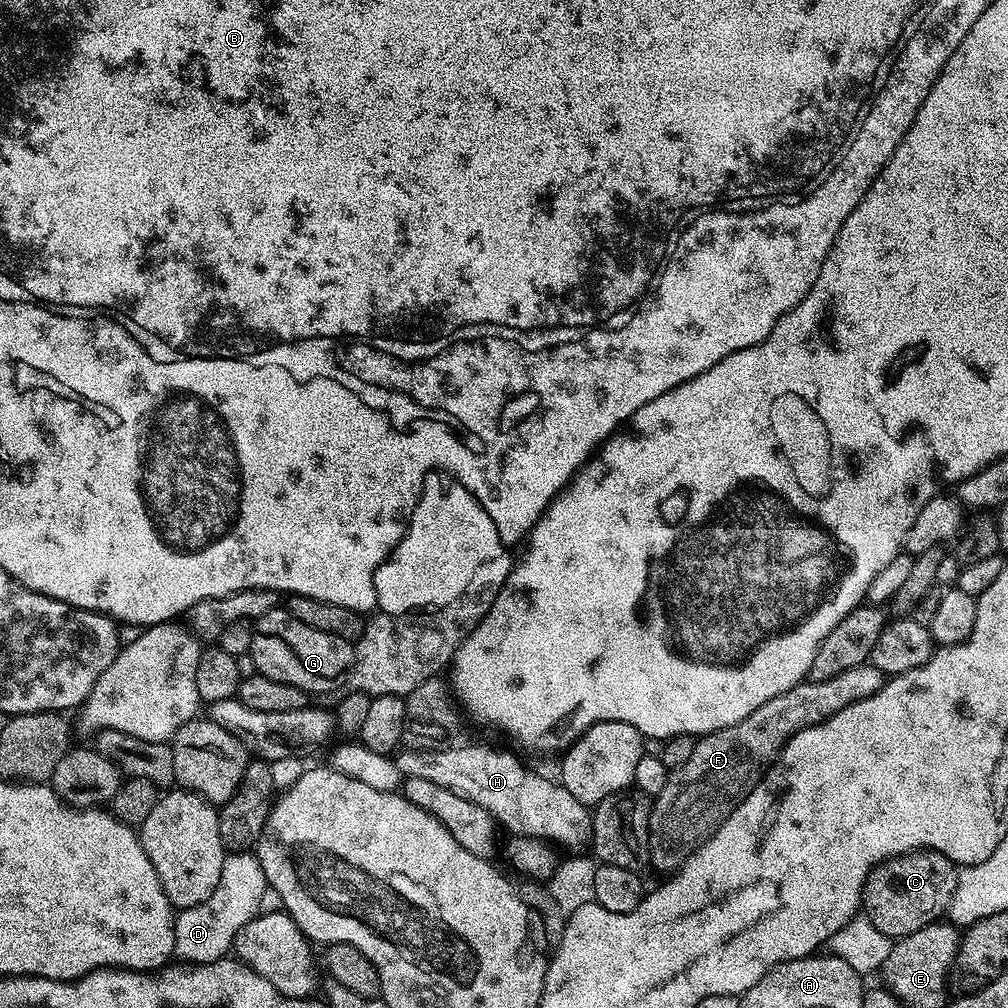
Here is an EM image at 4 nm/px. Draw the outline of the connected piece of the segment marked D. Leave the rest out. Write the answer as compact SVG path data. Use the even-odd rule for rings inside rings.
M233 851L225 855L222 876L210 898L198 906L183 908L176 915L175 957L194 966L223 959L233 949L236 936L246 922L260 914L265 894L268 894L265 872L253 851Z

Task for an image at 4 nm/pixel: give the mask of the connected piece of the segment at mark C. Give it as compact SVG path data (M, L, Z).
M921 850L910 852L895 858L889 858L879 864L868 876L864 884L863 911L868 921L877 928L885 938L899 938L914 934L914 930L922 930L922 926L937 923L947 913L948 904L956 889L957 865L937 852Z

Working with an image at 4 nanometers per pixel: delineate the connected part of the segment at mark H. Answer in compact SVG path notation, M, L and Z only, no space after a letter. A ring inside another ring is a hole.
M468 744L465 748L452 748L453 746L445 746L442 748L404 748L403 750L397 751L394 756L394 763L396 769L400 771L401 777L404 778L426 778L430 782L435 782L437 786L446 786L454 794L458 794L462 798L466 798L470 802L474 802L478 806L482 806L482 810L486 810L492 816L493 821L497 825L500 824L504 828L509 828L512 831L513 837L518 836L535 836L538 840L547 840L553 842L555 845L561 846L560 844L580 844L589 839L592 835L592 812L590 811L589 805L578 802L578 798L574 798L574 794L570 794L570 790L566 790L564 785L557 782L555 779L546 780L542 776L538 776L536 773L531 772L518 757L512 752L503 752L500 748L486 748L480 744Z

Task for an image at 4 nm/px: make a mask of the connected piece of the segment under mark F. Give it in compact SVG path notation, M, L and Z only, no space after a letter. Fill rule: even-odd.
M871 662L850 666L850 670L842 670L842 674L834 674L825 680L806 678L786 690L786 694L770 698L766 706L758 706L758 710L748 718L742 718L742 722L728 724L722 730L699 737L694 754L690 754L690 759L682 762L680 768L669 771L662 794L652 800L648 823L651 867L668 872L664 874L675 873L711 836L716 835L718 826L734 814L750 790L764 779L764 773L772 767L774 757L786 740L803 728L821 724L854 702L870 698L885 679L884 673Z

